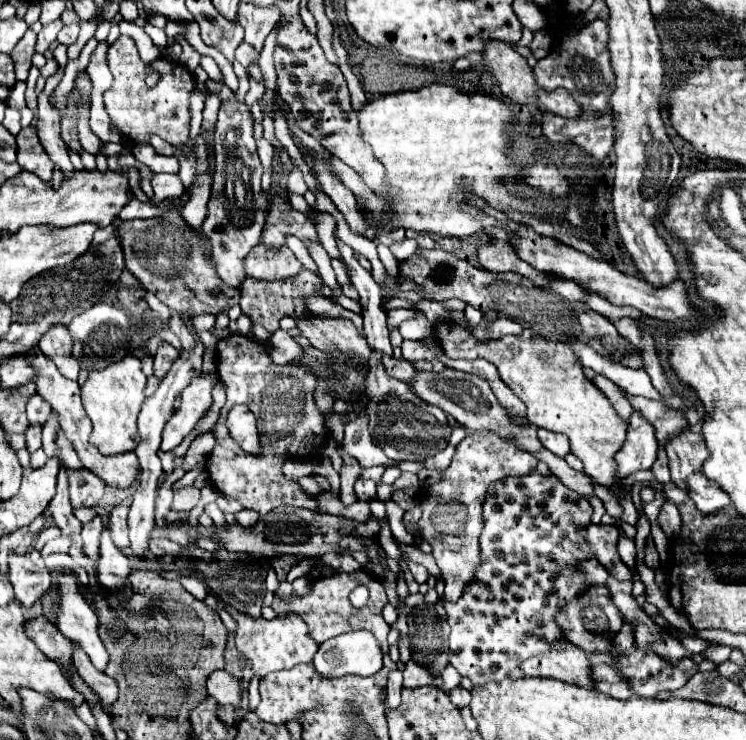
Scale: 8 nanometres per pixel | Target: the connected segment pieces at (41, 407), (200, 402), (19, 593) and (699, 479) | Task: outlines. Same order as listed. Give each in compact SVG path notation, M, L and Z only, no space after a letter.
M34 394L28 400L26 414L28 414L28 424L30 426L44 426L46 420L48 420L48 416L50 416L50 406L48 406L48 402L42 400L40 394Z
M198 376L194 378L184 390L182 390L182 402L180 408L172 410L172 416L168 418L164 432L162 432L162 444L160 450L172 450L176 448L196 426L196 422L204 416L204 412L212 404L210 390L216 384L216 376Z
M10 570L10 582L14 586L14 592L16 592L16 600L20 600L22 606L26 608L32 608L34 602L40 598L40 594L44 590L50 588L52 584L52 578L50 574L44 570L44 572L34 572L34 570Z
M692 474L692 478L688 478L688 496L704 516L710 516L730 504L728 494L716 486L716 482L704 478L704 474Z

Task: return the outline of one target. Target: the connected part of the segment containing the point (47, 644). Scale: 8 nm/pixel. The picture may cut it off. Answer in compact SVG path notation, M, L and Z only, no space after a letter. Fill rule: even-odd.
M40 616L40 618L34 618L34 620L26 622L26 634L60 668L66 668L70 674L74 672L72 642L60 634L60 630L56 628L56 624L52 624L48 618Z

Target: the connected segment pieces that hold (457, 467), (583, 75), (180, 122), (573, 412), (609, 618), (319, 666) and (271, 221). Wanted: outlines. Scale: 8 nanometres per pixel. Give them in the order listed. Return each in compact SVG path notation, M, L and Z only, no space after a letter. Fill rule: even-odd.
M472 432L456 446L454 458L442 472L440 482L424 490L418 526L422 528L423 539L432 546L432 554L444 578L444 596L450 602L456 602L461 596L466 582L474 578L480 561L480 512L488 484L508 474L528 474L528 470L536 468L536 462L534 454L520 450L512 440L500 438L500 434Z
M592 20L582 30L566 30L558 42L554 44L550 56L538 60L534 66L534 76L544 90L554 90L564 86L584 108L584 116L576 120L564 120L560 116L544 114L542 120L542 134L554 142L576 142L594 158L606 158L610 152L616 128L614 128L614 110L610 106L610 94L616 88L616 76L612 74L612 66L608 64L608 24L604 20Z
M120 36L110 48L108 48L108 66L114 74L114 84L104 92L104 108L110 116L112 126L116 126L122 136L136 140L136 142L148 142L152 134L158 134L168 144L184 144L188 140L188 128L190 128L190 110L188 100L192 94L192 74L176 60L170 58L158 58L150 66L160 74L160 80L156 86L146 86L146 66L140 60L140 54L136 50L136 44L128 36Z
M454 322L436 324L434 336L440 340L448 358L474 360L476 356L480 356L492 362L498 368L500 378L526 404L526 416L530 424L566 434L570 438L572 454L576 454L584 464L584 472L596 484L612 492L612 486L616 484L614 456L624 444L624 438L628 434L628 422L616 414L610 400L584 376L582 366L576 364L570 346L566 348L564 342L544 338L526 340L524 336L504 336L500 340L480 344L472 338L472 334L466 328Z
M590 588L578 602L570 602L566 605L566 610L562 610L556 616L558 624L564 628L568 640L574 646L580 646L586 652L598 652L598 654L608 654L610 658L616 658L616 652L612 650L612 640L620 632L624 618L622 612L616 608L608 588ZM606 590L606 592L604 592ZM598 592L598 594L596 594Z
M348 632L320 644L312 664L326 678L346 674L372 676L382 668L382 650L370 632Z
M276 194L272 198L272 204L270 204L270 212L268 212L268 218L266 218L266 228L262 232L262 242L266 246L278 248L278 246L284 244L284 236L288 236L288 234L294 234L300 240L304 240L304 238L318 240L312 218L294 210L286 196Z

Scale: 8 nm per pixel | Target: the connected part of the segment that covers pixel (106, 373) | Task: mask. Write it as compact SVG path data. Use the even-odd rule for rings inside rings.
M126 356L124 360L110 364L104 370L90 372L90 378L82 386L82 402L94 426L90 442L100 450L100 454L114 456L122 452L132 452L140 444L136 418L146 398L144 386L146 386L146 374L142 372L140 360L134 356Z

